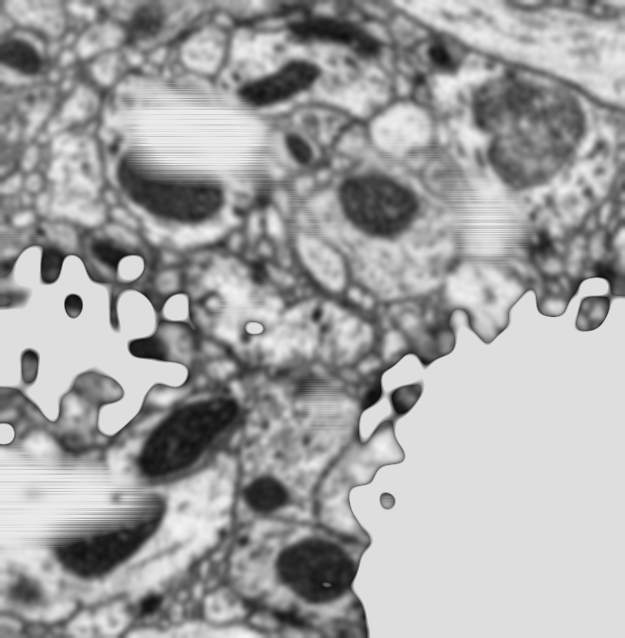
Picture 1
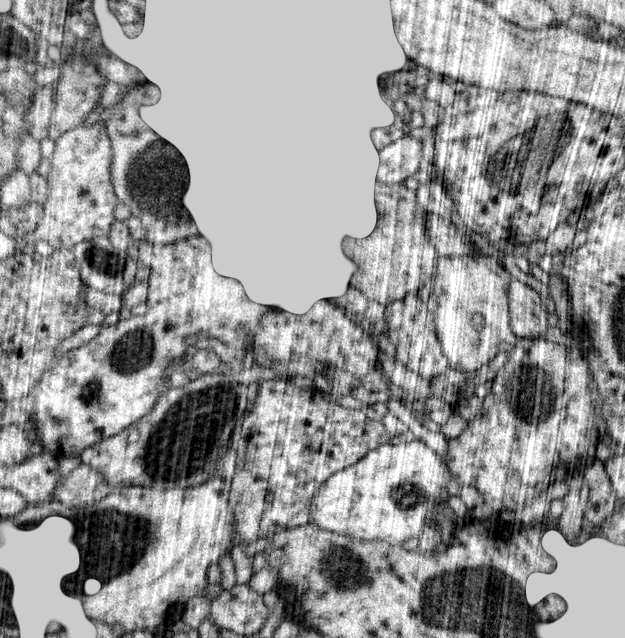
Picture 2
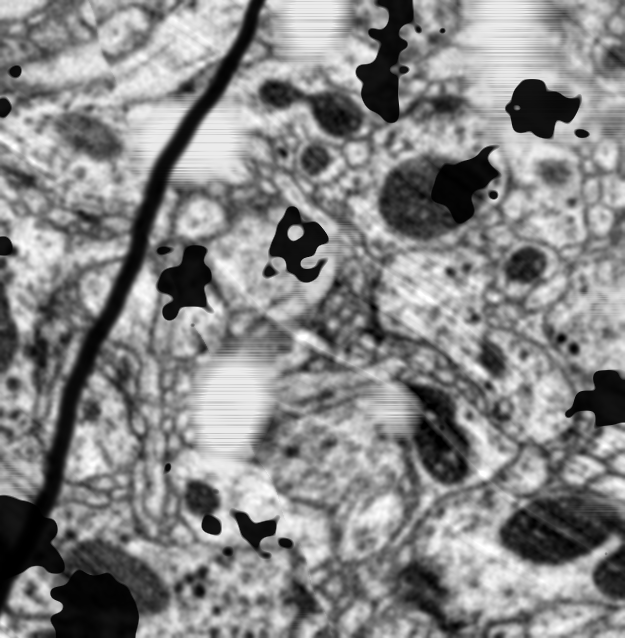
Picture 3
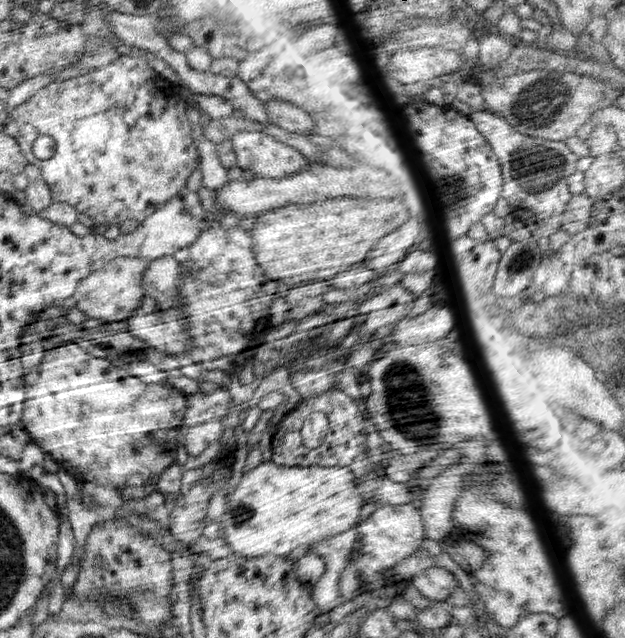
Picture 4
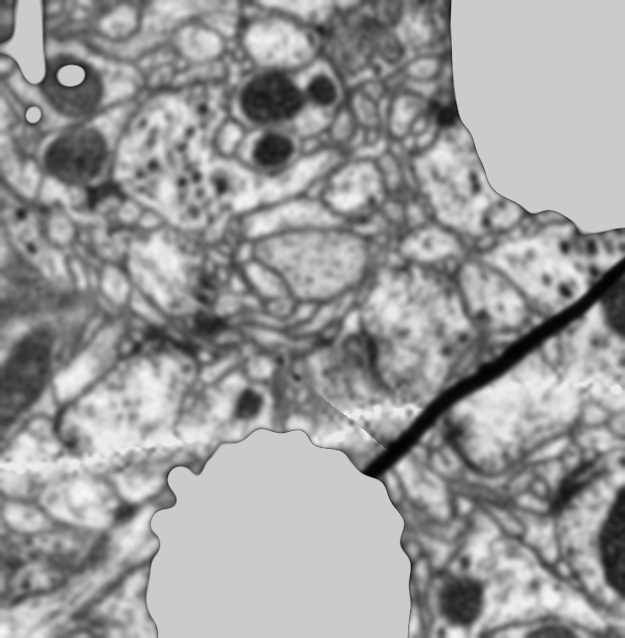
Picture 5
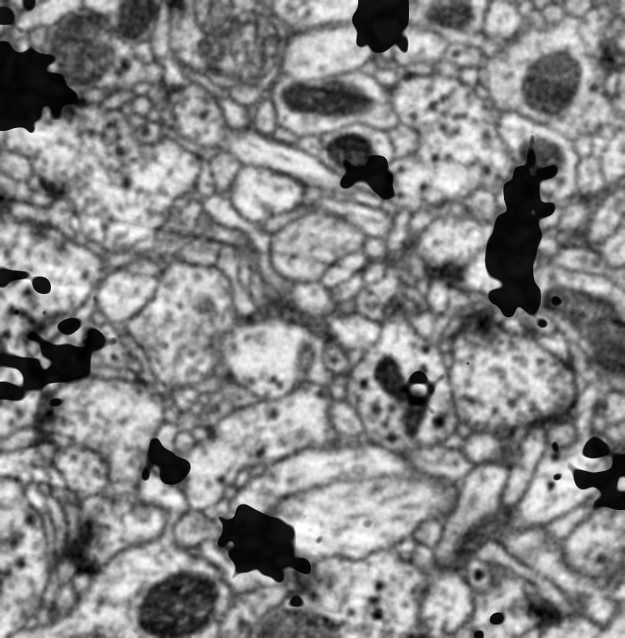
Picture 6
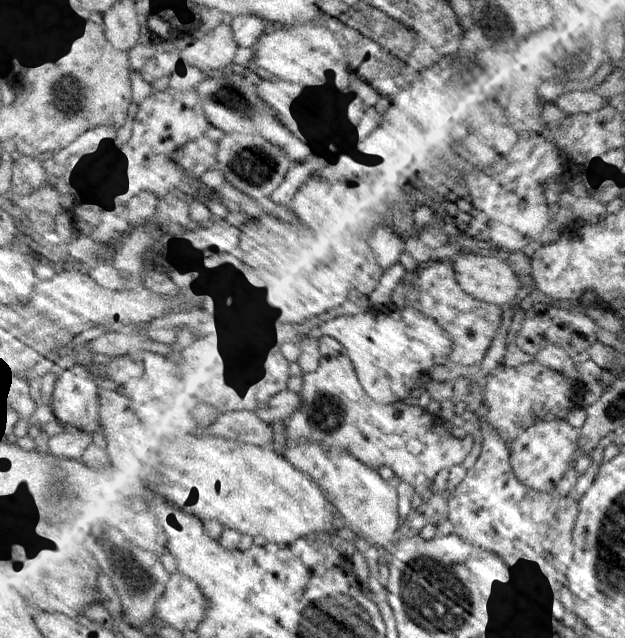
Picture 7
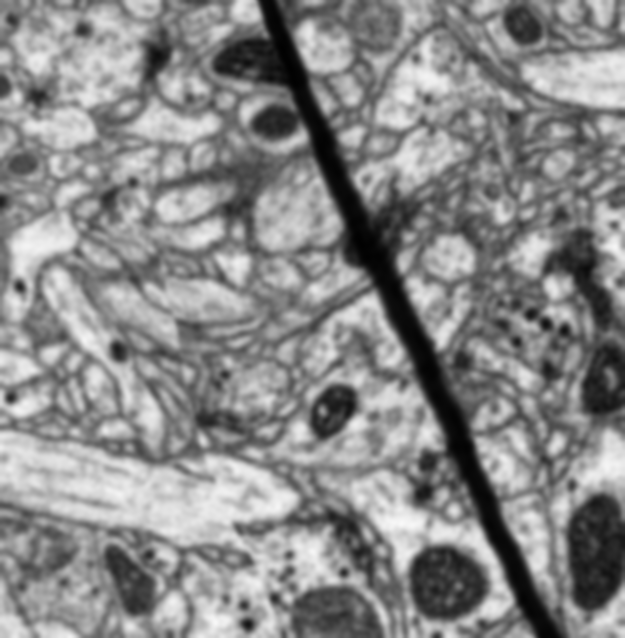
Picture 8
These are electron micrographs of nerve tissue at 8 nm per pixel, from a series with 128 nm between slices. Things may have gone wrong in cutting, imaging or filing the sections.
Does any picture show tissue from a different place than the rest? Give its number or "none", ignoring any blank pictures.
none

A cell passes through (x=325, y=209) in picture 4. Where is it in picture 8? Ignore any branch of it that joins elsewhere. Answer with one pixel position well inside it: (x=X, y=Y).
(x=297, y=209)

